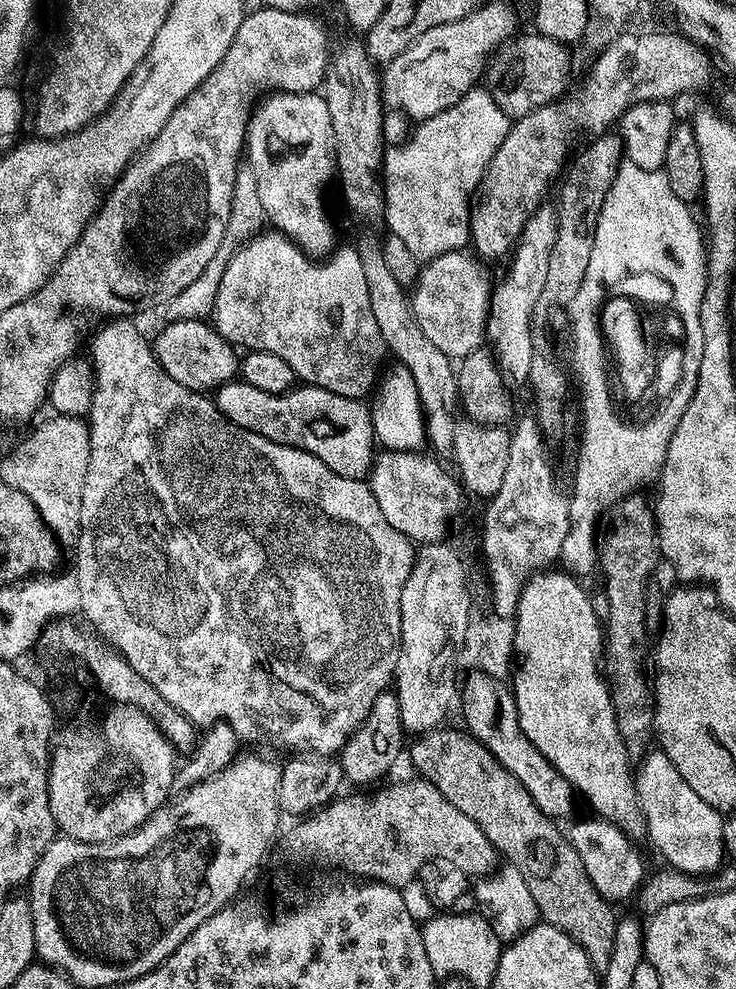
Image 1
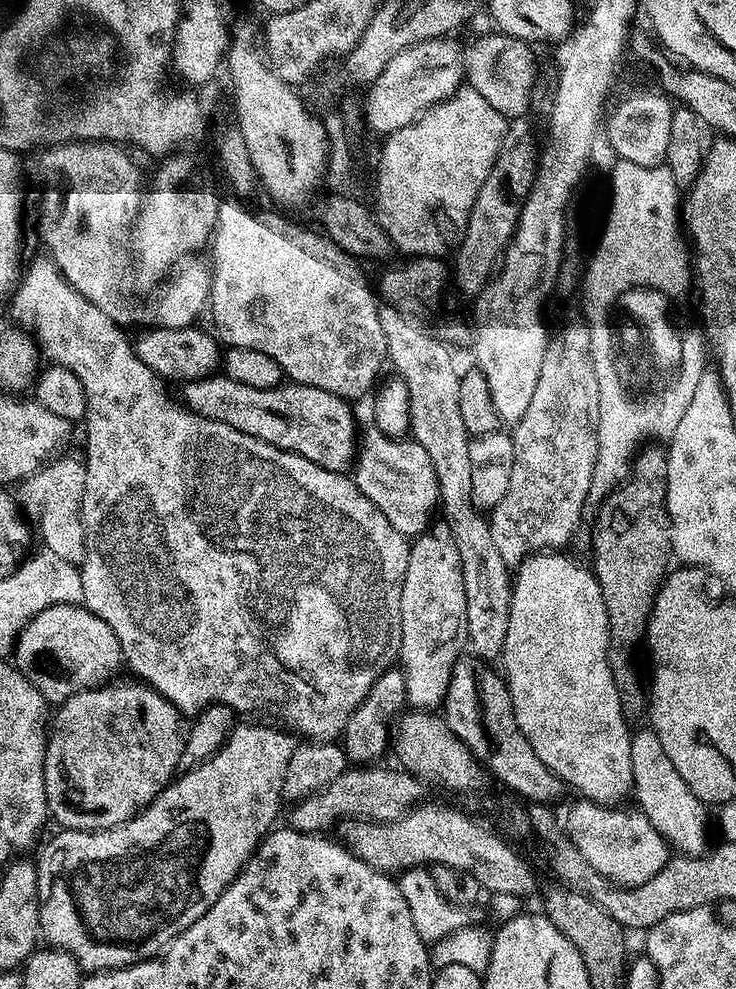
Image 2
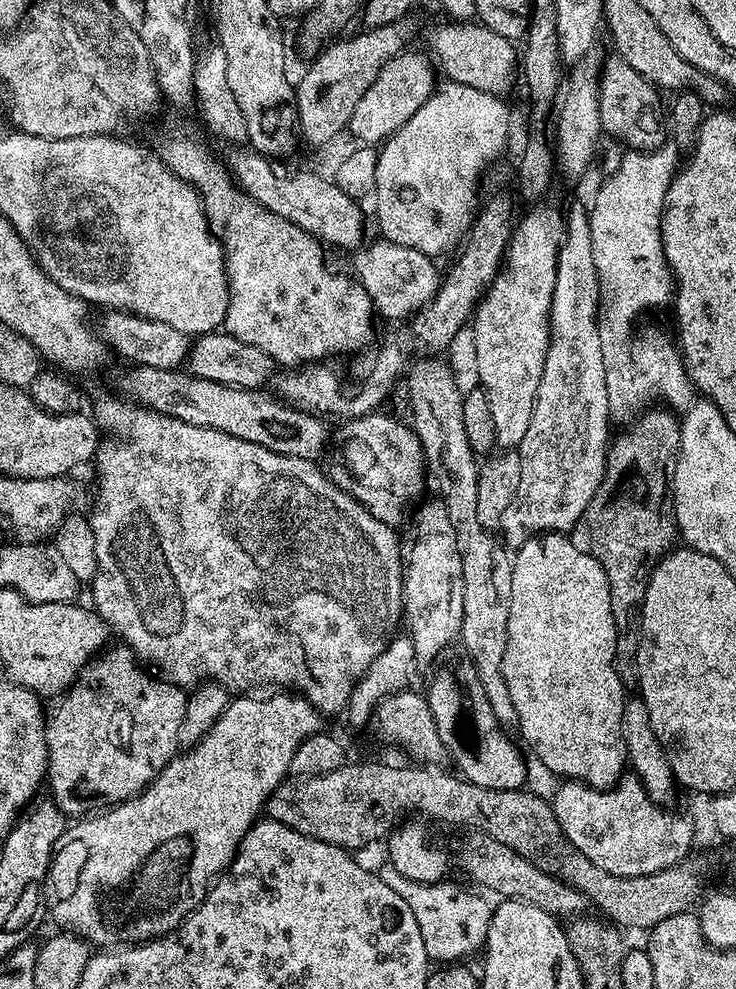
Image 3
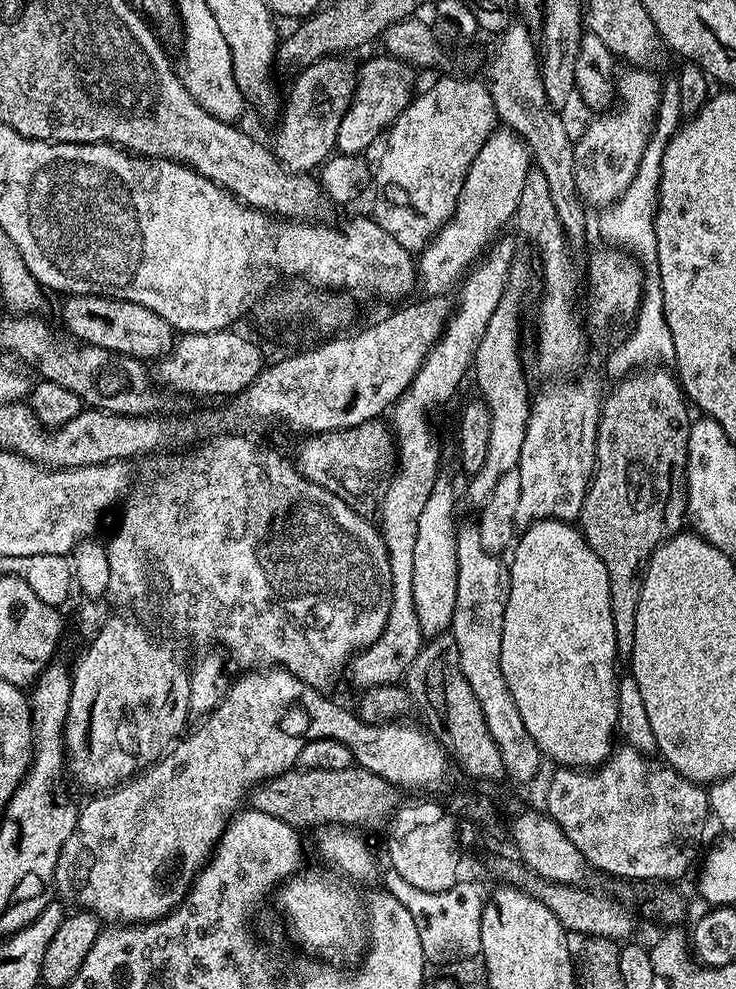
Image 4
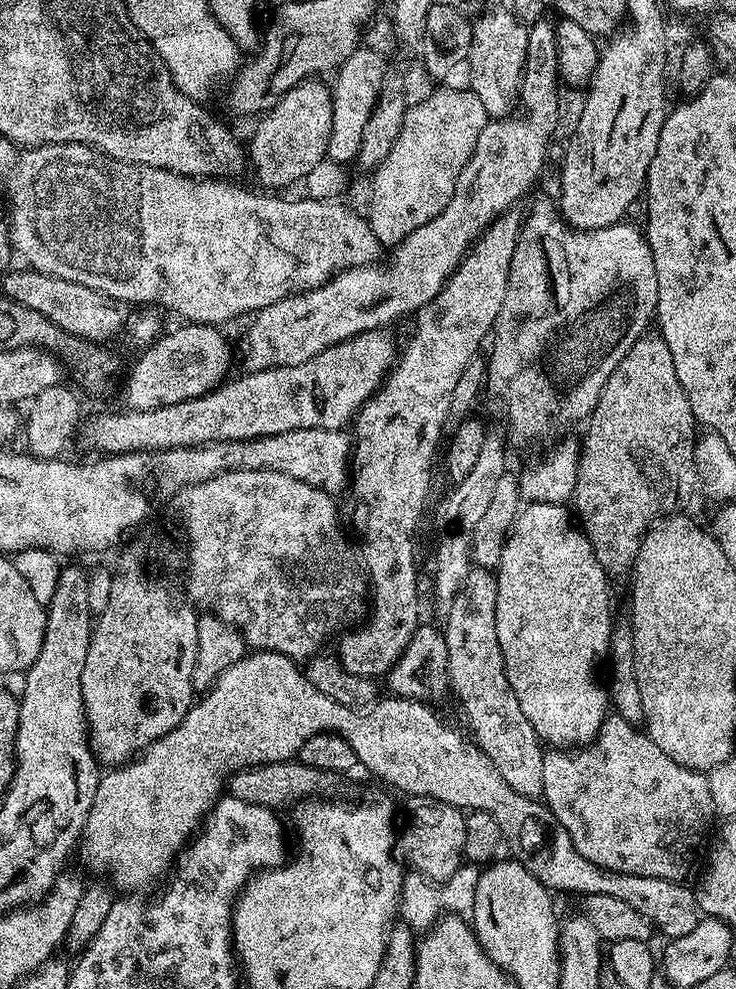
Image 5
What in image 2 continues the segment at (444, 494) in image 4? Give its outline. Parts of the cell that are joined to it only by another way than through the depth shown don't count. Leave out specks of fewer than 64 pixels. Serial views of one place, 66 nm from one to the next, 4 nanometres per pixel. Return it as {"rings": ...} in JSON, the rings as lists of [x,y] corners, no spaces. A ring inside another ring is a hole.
{"rings":[[[442,520],[429,525],[427,531],[415,537],[409,547],[406,578],[403,579],[402,598],[399,599],[399,614],[402,638],[398,664],[406,682],[407,705],[417,711],[437,709],[436,706],[439,703],[441,705],[447,697],[452,668],[465,649],[468,634],[461,559],[458,555],[458,546],[454,543],[454,536],[450,534],[448,524]]]}

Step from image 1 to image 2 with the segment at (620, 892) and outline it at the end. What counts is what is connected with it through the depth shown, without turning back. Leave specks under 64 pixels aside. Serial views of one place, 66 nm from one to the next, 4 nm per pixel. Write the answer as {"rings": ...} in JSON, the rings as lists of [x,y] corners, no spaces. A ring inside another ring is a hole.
{"rings":[[[583,798],[577,799],[577,804],[572,804],[568,808],[568,817],[563,817],[562,827],[567,832],[569,838],[582,850],[582,858],[598,870],[606,879],[612,881],[617,886],[633,888],[642,882],[650,882],[662,866],[670,859],[670,845],[664,836],[654,830],[654,826],[646,819],[644,813],[635,807],[624,808],[625,806],[609,806],[606,804],[595,804],[592,800]]]}

